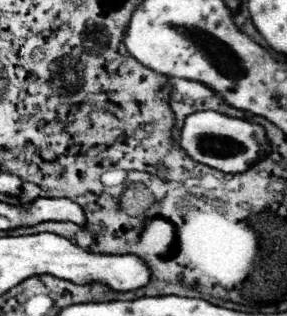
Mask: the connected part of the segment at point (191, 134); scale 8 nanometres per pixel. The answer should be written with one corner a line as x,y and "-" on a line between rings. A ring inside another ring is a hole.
197,111
187,115
181,127
179,145
193,161
231,175
247,171
253,163
257,163
257,159
269,155
269,143
265,139
265,129
261,125
249,123
245,119
225,117
217,111

